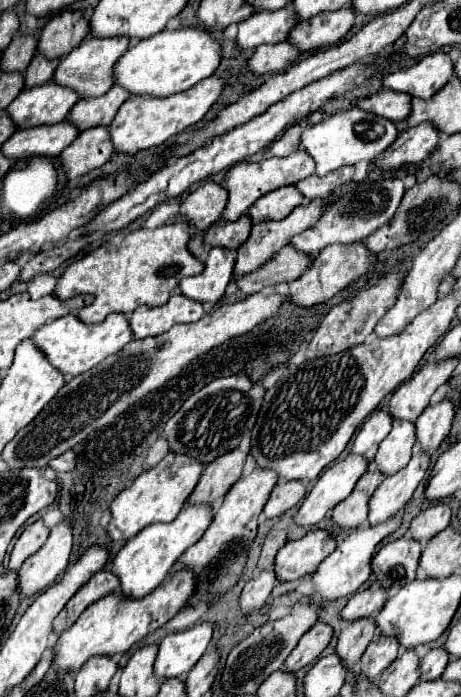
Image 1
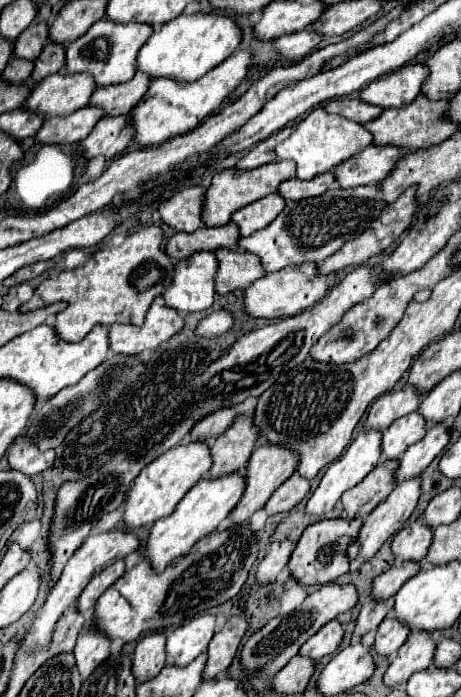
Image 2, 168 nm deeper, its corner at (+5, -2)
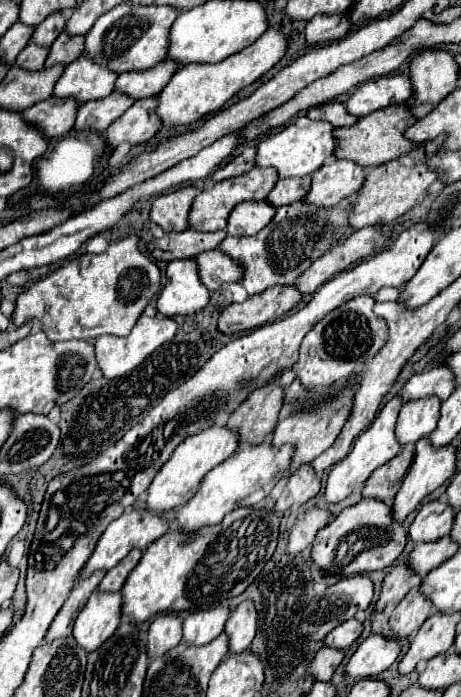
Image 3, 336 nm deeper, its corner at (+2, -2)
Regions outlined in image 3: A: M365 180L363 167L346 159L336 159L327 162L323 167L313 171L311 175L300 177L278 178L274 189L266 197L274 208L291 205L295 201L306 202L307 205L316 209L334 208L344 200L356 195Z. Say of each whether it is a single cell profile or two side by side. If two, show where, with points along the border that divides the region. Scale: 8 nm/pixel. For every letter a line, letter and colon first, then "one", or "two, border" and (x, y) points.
A: two, border (311, 175), (310, 184), (301, 200)

